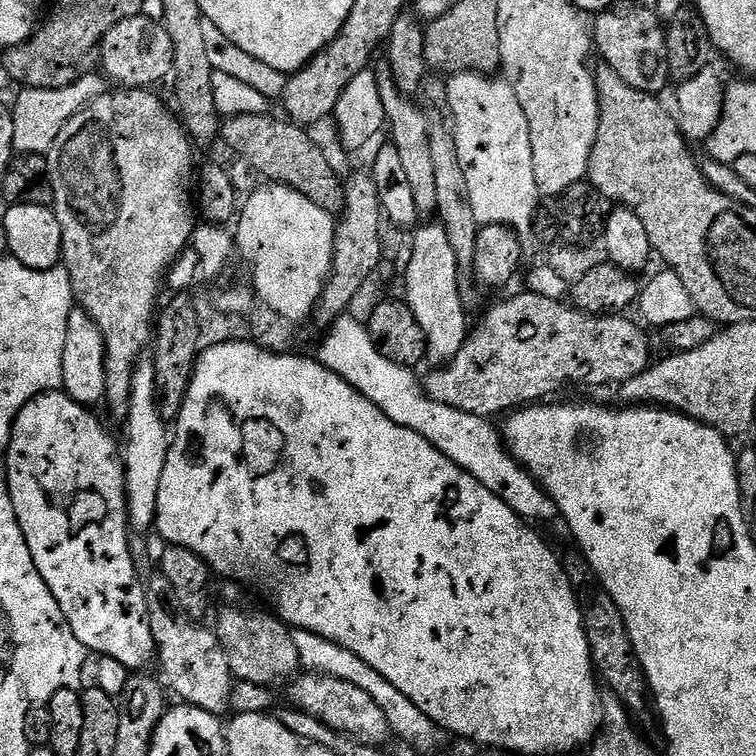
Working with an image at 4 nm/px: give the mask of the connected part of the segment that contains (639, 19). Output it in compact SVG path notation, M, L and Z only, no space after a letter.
M611 8L607 9L601 13L599 13L595 17L595 24L592 25L592 37L593 37L593 47L599 54L602 56L603 60L608 64L609 68L620 78L621 82L625 84L626 87L632 88L628 89L631 90L633 93L637 92L646 92L649 94L660 94L667 85L670 84L670 79L668 75L668 68L667 68L667 46L666 46L666 36L663 27L659 24L659 17L656 15L655 11L651 9L644 9L644 8L622 8L618 10L618 8Z

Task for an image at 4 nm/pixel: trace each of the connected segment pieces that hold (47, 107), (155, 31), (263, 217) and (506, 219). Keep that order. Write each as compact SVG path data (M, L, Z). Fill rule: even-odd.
M85 73L68 87L21 89L12 106L14 148L19 155L45 155L65 128L66 122L109 91L107 79L99 73Z
M144 15L132 16L129 20L123 20L114 25L110 31L104 35L104 40L100 43L98 49L98 60L100 56L100 64L103 75L107 77L113 85L123 86L128 90L148 90L159 80L164 80L173 75L173 64L175 62L174 47L170 40L167 30L164 29L163 23L150 21Z
M273 183L264 187L268 188L258 189L245 204L243 201L239 209L240 225L234 229L235 247L239 255L244 255L245 262L252 267L252 280L256 283L254 292L259 303L293 322L307 321L324 292L332 270L337 221L331 213L322 210L320 206L314 206L314 202L310 202L293 188Z
M458 72L447 81L448 111L452 131L456 133L458 162L462 164L462 174L466 176L466 190L470 190L470 206L474 209L477 224L500 224L517 234L531 229L532 220L538 213L538 193L534 182L534 158L530 146L530 126L516 92L507 79L492 80L491 75L479 72Z

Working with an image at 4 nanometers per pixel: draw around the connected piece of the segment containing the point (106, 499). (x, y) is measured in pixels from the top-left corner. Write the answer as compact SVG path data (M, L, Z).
M63 391L45 392L42 396L36 396L16 415L16 421L12 423L12 437L8 443L8 450L2 460L2 467L8 472L8 493L14 506L14 514L22 534L26 538L26 546L30 550L30 558L34 558L34 566L38 574L42 574L42 582L54 594L58 606L64 615L64 622L68 629L78 638L78 642L89 653L97 652L97 657L116 659L126 669L144 670L148 663L153 663L156 655L156 643L154 634L150 634L150 622L148 621L148 598L145 585L136 577L136 564L132 561L132 552L128 549L128 504L124 497L124 461L122 448L110 433L104 429L104 424L95 416L95 411L89 410L85 405L74 402Z

